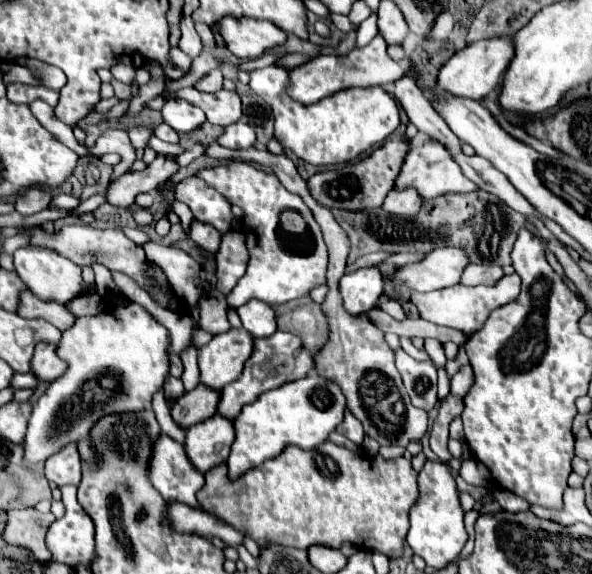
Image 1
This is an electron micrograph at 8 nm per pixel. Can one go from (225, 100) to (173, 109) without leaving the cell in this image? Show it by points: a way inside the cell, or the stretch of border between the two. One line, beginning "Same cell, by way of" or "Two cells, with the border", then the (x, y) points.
Two cells, with the border (167, 99), (178, 97), (178, 99), (186, 99), (187, 101), (193, 103), (193, 105), (199, 106), (205, 112), (205, 115), (207, 116), (207, 122)

